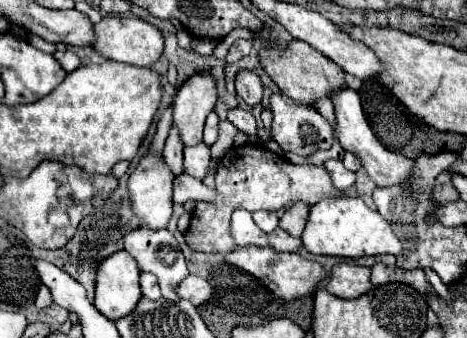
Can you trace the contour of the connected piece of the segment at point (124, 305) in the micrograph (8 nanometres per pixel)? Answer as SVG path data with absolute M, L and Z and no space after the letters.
M123 250L103 260L99 266L97 288L95 288L95 308L109 320L117 322L129 316L139 304L139 270L133 258Z

